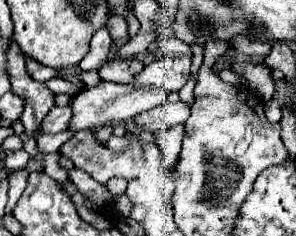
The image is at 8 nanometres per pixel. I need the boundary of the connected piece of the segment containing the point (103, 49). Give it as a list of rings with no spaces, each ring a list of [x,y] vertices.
[[[102,25],[92,41],[90,41],[90,53],[88,57],[84,57],[84,61],[80,61],[80,71],[100,71],[100,67],[106,63],[108,55],[110,55],[110,47],[112,47],[112,35],[108,31],[108,25]]]

